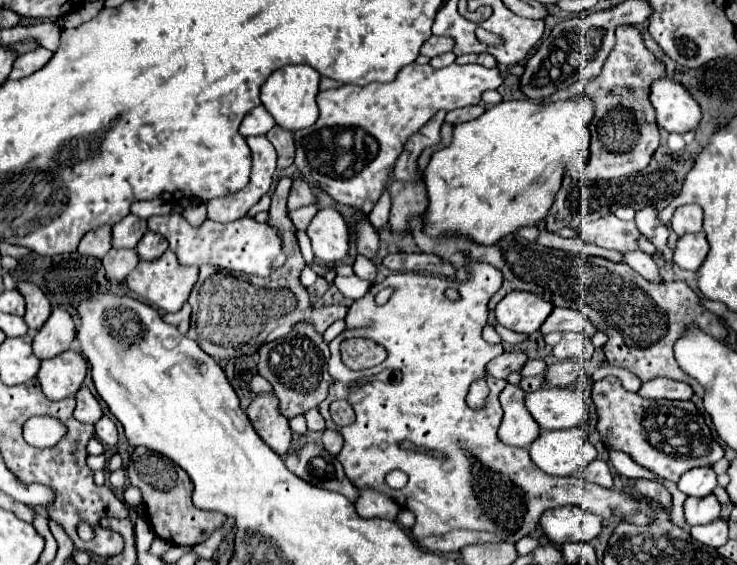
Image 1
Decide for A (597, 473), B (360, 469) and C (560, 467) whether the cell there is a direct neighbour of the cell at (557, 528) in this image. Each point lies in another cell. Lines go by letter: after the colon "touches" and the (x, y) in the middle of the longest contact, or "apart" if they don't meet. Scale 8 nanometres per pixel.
A: apart
B: touches (569, 505)
C: apart

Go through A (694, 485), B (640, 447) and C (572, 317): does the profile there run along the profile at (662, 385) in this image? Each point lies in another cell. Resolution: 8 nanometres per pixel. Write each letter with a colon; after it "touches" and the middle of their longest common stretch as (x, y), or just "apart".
A: apart
B: touches (661, 398)
C: apart

